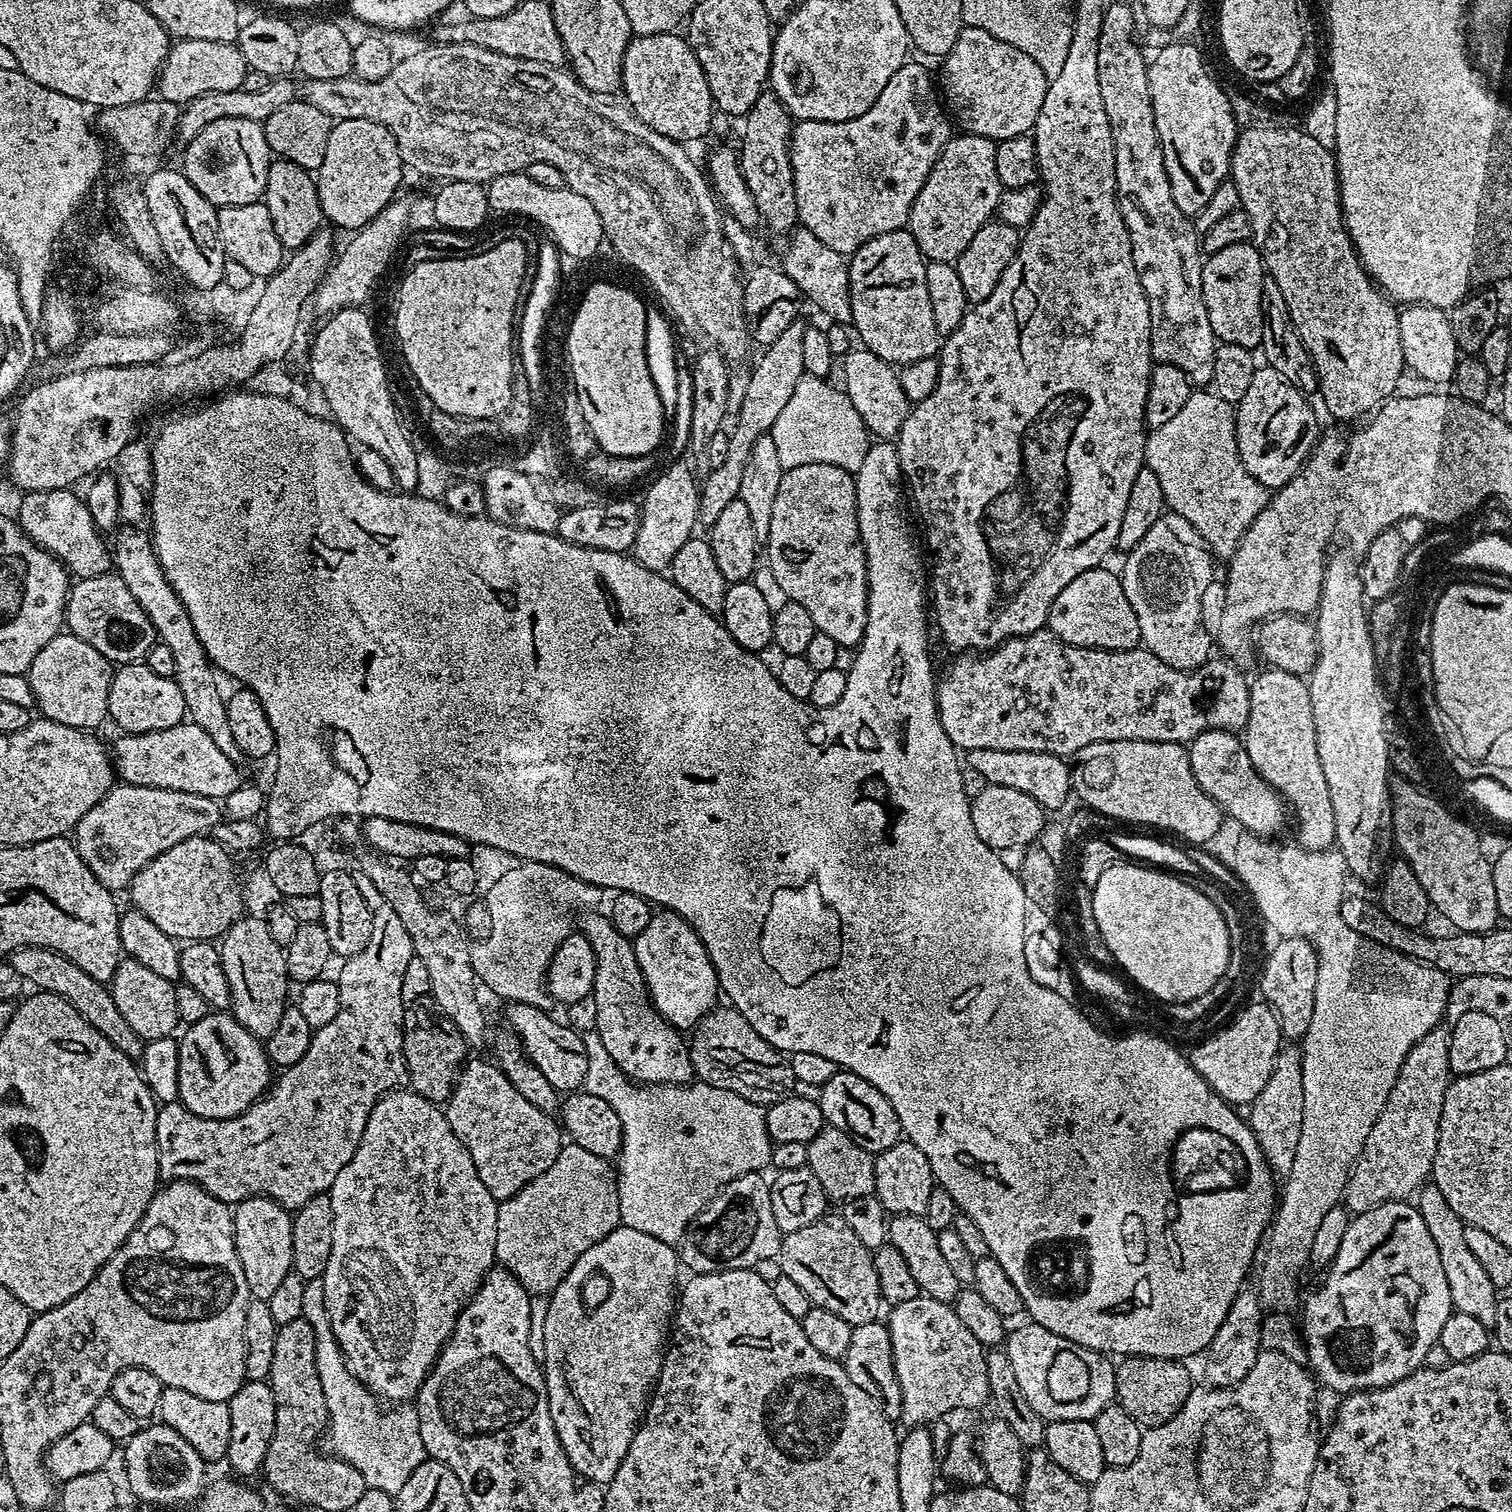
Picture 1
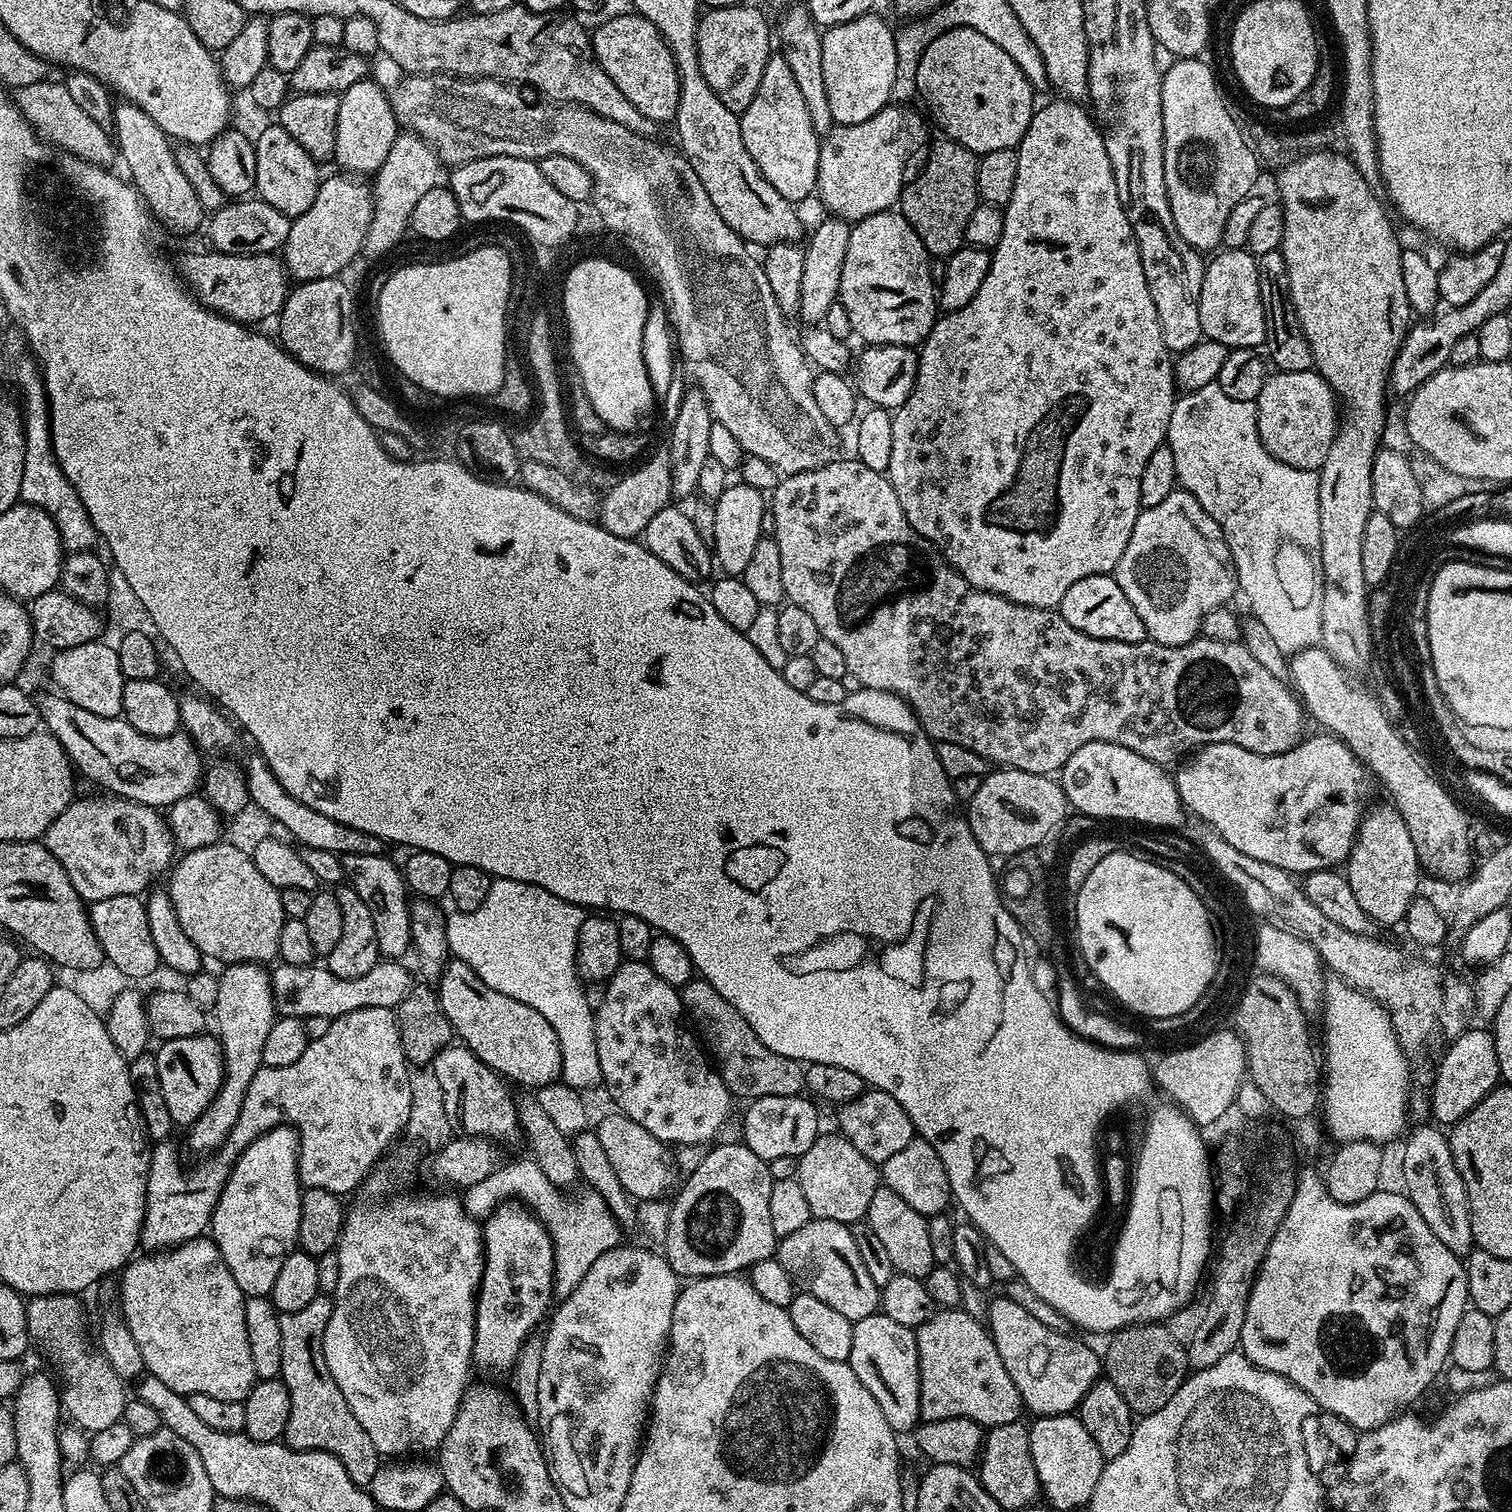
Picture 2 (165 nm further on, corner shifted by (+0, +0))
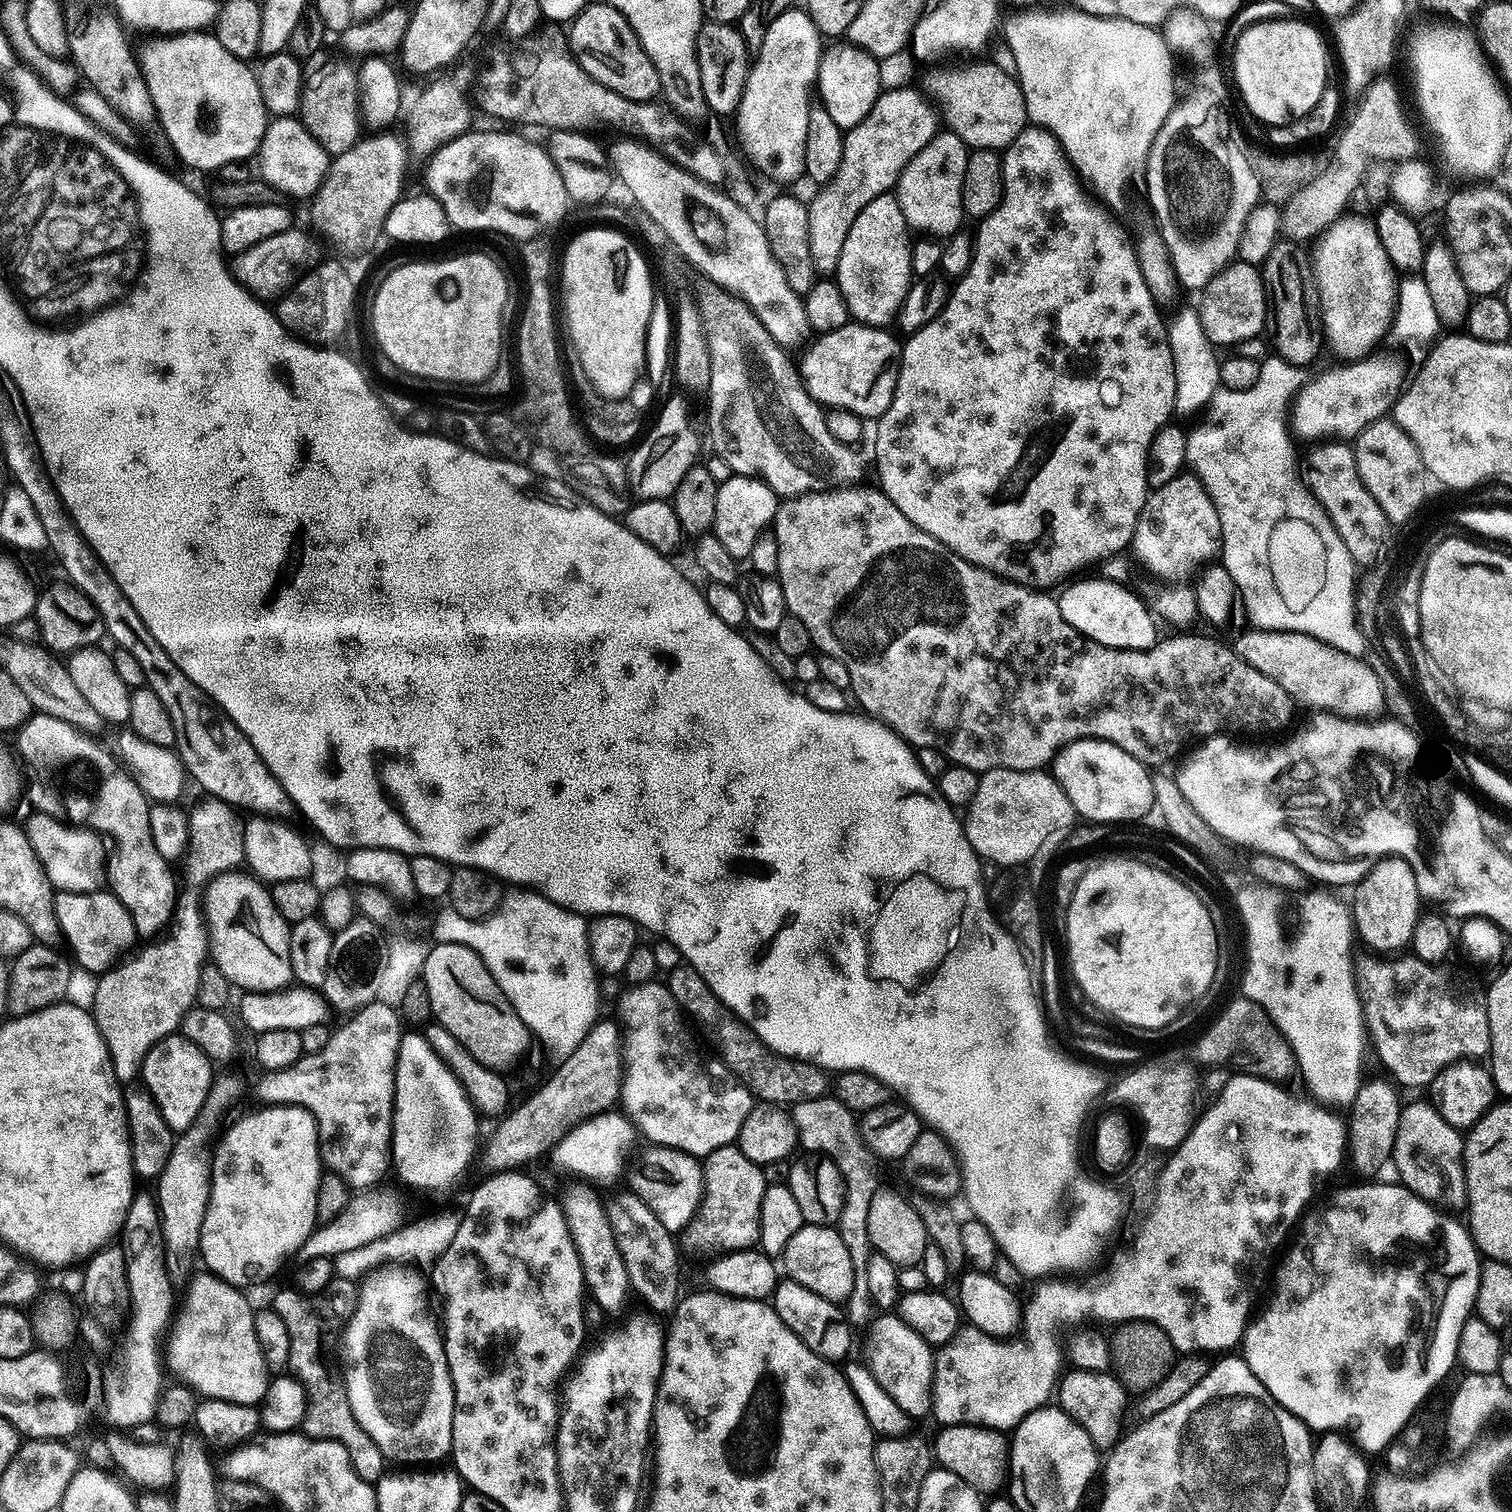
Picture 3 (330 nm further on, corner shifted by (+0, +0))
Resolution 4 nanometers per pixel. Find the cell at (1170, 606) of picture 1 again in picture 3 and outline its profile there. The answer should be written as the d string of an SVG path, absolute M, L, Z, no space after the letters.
M1192 470L1175 476L1166 486L1151 489L1148 501L1138 518L1131 547L1162 578L1184 576L1213 559L1220 552L1220 515L1210 498L1207 486Z

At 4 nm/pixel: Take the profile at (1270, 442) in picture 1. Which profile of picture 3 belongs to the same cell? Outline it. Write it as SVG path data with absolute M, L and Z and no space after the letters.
M1368 359L1348 362L1352 364L1332 368L1321 376L1313 375L1296 393L1290 409L1290 424L1297 437L1355 438L1370 422L1389 415L1397 392L1406 382L1404 368L1392 360Z

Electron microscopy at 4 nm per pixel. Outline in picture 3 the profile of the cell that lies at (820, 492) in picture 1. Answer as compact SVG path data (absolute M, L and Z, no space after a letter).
M849 486L840 488L831 492L812 492L806 496L794 496L785 499L783 503L777 507L776 519L774 521L774 535L778 548L778 568L777 575L782 586L782 594L786 598L786 606L788 607L788 616L797 619L806 626L809 631L809 638L814 645L817 653L829 656L830 658L838 658L838 662L846 665L846 670L850 670L850 682L852 683L850 692L856 700L861 704L863 711L867 713L871 719L884 724L891 732L895 732L905 744L911 746L913 749L932 748L939 752L944 757L949 765L958 768L969 768L978 773L986 773L992 768L1005 768L1006 770L1026 770L1027 772L1035 772L1043 769L1045 766L1051 765L1055 759L1057 752L1065 748L1067 744L1072 744L1075 740L1108 740L1114 746L1118 746L1122 750L1126 750L1126 754L1130 754L1135 760L1141 760L1145 766L1152 766L1152 764L1164 764L1167 760L1172 760L1176 755L1179 757L1185 751L1184 743L1187 740L1195 741L1197 738L1207 738L1223 733L1224 728L1229 723L1234 728L1251 729L1254 732L1262 732L1264 730L1278 730L1286 727L1296 708L1296 702L1291 695L1274 680L1270 680L1268 676L1264 676L1262 672L1258 672L1256 668L1252 668L1248 663L1241 660L1235 653L1233 647L1226 647L1218 644L1214 640L1207 640L1204 636L1168 636L1157 639L1153 648L1111 648L1105 644L1094 642L1090 637L1083 636L1074 626L1070 626L1070 622L1066 622L1066 618L1062 618L1062 610L1060 609L1059 599L1055 595L1049 594L1044 590L1037 590L1035 588L1028 588L1024 584L1015 584L1012 580L1005 580L1003 576L995 576L994 573L986 571L984 568L978 568L975 564L970 563L966 558L962 558L958 554L954 554L954 550L950 550L942 542L938 542L938 538L934 538L930 534L926 534L926 530L918 530L918 526L914 526L914 522L910 522L910 518L906 518L906 514L902 514L902 510L898 510L898 506L894 506L894 502L890 502L890 498L885 496L883 492L872 487L864 490L862 486Z

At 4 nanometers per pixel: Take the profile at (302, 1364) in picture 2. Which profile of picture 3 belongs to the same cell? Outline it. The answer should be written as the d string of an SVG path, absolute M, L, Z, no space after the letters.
M333 1278L320 1292L305 1292L296 1286L284 1288L273 1294L270 1307L276 1311L278 1318L282 1318L282 1322L286 1322L286 1330L290 1330L288 1366L291 1375L306 1390L308 1405L302 1425L303 1435L309 1436L311 1440L333 1440L346 1446L346 1454L350 1454L350 1462L358 1478L375 1485L386 1471L384 1455L382 1450L378 1450L378 1446L374 1446L374 1438L370 1438L370 1434L366 1434L366 1430L362 1430L362 1426L358 1424L358 1418L350 1408L350 1398L344 1389L343 1379L337 1373L336 1376L332 1373L332 1368L324 1357L324 1348L330 1347L335 1340L337 1343L360 1300L357 1281L352 1280Z

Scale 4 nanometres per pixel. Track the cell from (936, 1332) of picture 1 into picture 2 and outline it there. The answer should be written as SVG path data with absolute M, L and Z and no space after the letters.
M940 1310L925 1324L915 1329L916 1349L920 1363L920 1419L945 1420L946 1418L966 1418L981 1426L993 1424L1014 1424L1021 1419L1020 1395L1002 1366L1002 1358L992 1341L992 1335L983 1323L970 1318L963 1310Z

